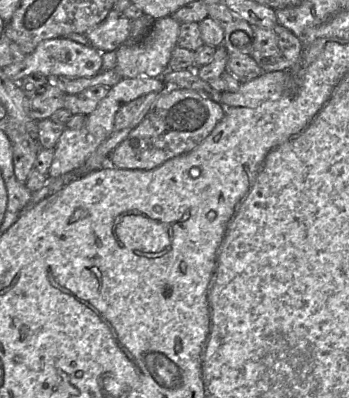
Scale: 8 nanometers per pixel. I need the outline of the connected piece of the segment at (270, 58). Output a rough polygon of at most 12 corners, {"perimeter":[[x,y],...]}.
{"perimeter":[[280,24],[252,27],[251,56],[263,72],[290,71],[302,41]]}

